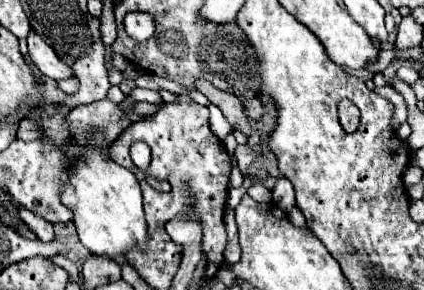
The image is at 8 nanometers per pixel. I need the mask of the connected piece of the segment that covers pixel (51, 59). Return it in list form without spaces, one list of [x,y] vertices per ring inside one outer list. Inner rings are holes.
[[[30,31],[28,35],[28,55],[32,63],[40,69],[40,73],[50,79],[66,79],[74,75],[72,69],[58,59],[54,49],[48,47],[34,31]]]

